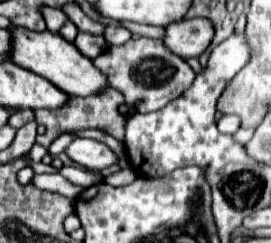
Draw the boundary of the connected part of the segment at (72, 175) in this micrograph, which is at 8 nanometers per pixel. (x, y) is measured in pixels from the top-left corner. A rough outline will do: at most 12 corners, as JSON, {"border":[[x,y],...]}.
{"border":[[63,166],[63,174],[71,184],[89,188],[99,182],[89,170]]}

